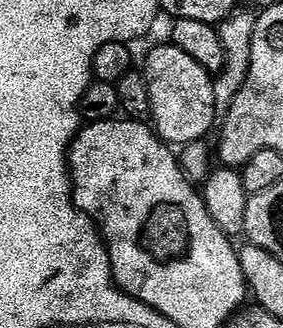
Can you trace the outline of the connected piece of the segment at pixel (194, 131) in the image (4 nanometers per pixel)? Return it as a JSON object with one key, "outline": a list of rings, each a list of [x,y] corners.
{"outline":[[[172,43],[151,50],[143,72],[151,91],[151,125],[157,136],[173,147],[184,147],[206,140],[213,124],[219,121],[217,86],[210,73],[199,67],[199,63],[195,63],[187,51]]]}

